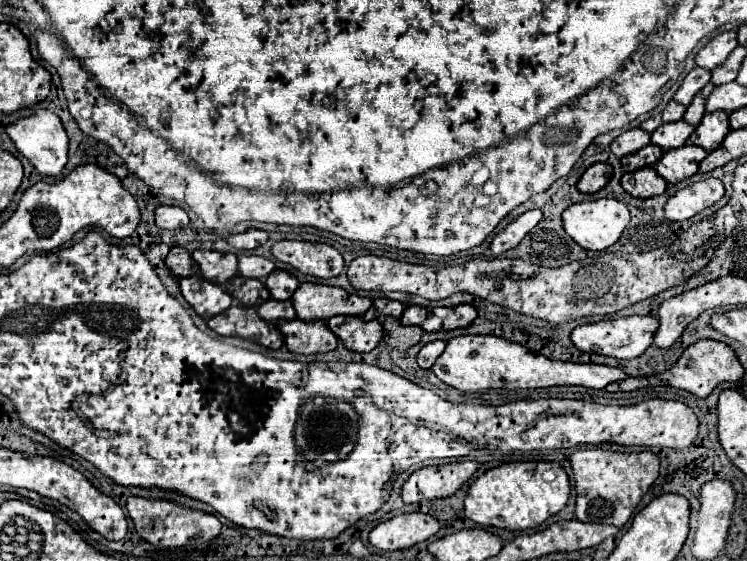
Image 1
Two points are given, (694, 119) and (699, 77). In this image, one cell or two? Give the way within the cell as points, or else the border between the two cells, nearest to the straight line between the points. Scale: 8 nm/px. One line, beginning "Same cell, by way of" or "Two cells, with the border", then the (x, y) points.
Two cells, with the border (687, 107), (692, 103), (694, 96), (711, 81)

